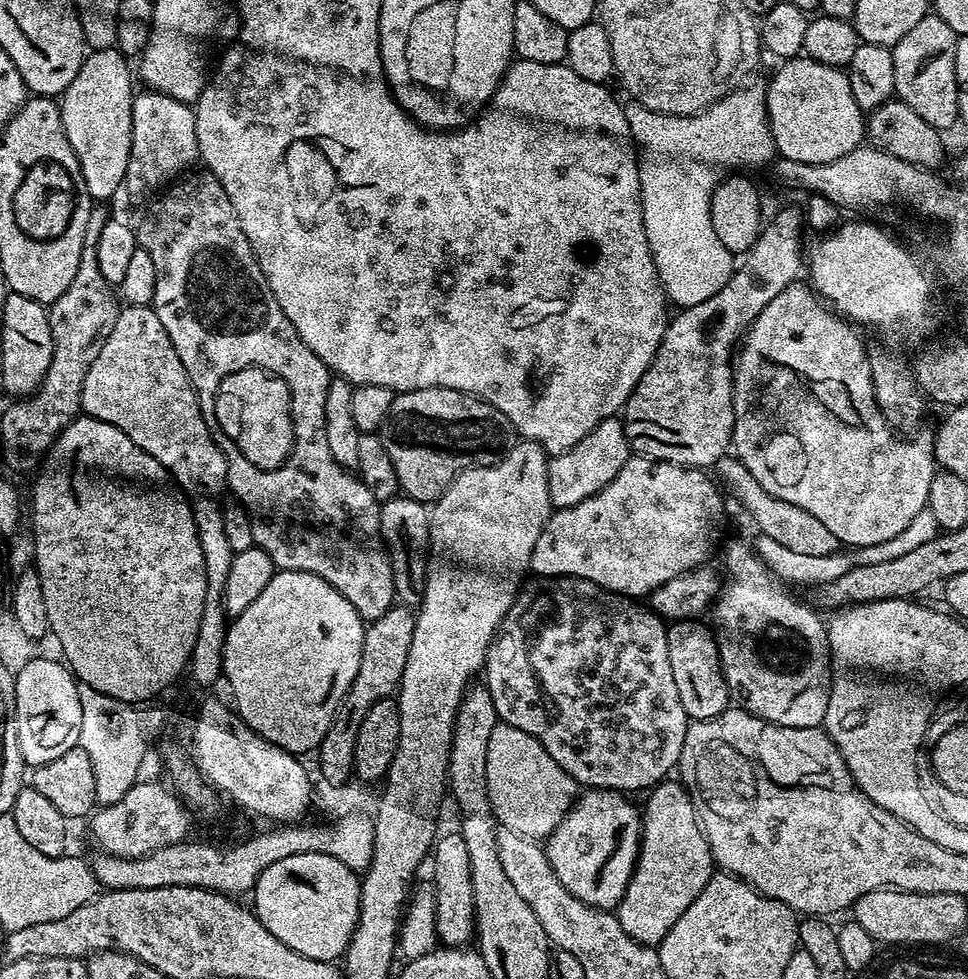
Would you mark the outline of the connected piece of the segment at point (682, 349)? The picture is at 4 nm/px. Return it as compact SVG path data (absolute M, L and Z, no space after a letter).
M799 207L784 208L781 212L774 213L772 221L769 224L767 221L761 227L760 237L754 242L752 251L743 253L741 260L744 261L741 264L739 261L726 286L722 286L722 290L718 290L714 298L706 298L706 302L698 302L698 306L679 309L669 319L668 329L658 346L655 358L650 362L646 374L642 374L638 386L634 386L630 398L622 409L624 433L628 439L629 449L635 455L648 456L652 460L665 460L687 468L708 470L732 448L734 349L745 335L746 329L756 319L756 315L771 300L778 298L782 290L786 290L801 279L802 269L806 264L806 252L805 249L804 252L800 249L804 244L800 231L805 231L805 228L806 221Z

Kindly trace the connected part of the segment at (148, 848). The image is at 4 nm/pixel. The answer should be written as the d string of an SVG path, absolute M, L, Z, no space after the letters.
M137 782L114 805L101 807L91 813L92 836L101 853L129 860L150 854L167 844L184 843L189 839L188 827L192 824L188 815L189 809L175 791L167 792L160 784Z

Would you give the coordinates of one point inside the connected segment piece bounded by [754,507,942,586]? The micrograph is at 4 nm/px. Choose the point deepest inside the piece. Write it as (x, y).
(812, 569)

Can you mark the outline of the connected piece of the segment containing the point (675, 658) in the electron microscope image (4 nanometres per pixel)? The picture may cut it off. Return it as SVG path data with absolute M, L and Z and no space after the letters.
M681 620L671 623L667 645L670 646L670 670L674 670L674 683L678 685L678 698L692 720L709 720L728 711L730 693L724 671L720 665L720 652L715 635L701 621Z

